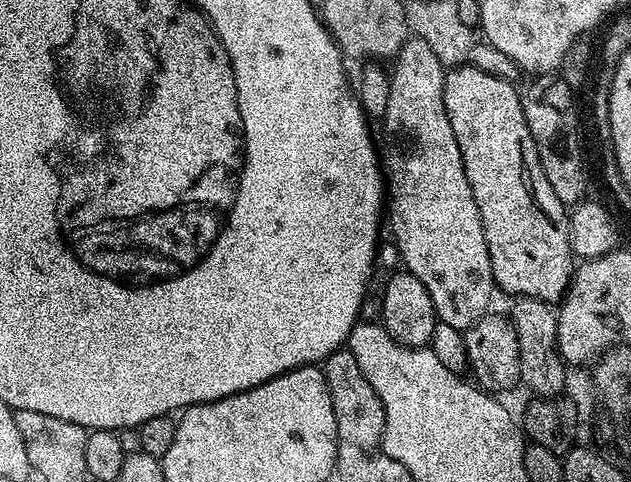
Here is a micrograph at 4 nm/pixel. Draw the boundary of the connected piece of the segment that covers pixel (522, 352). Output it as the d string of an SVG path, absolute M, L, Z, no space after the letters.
M530 296L514 299L511 319L519 338L519 358L521 359L521 384L533 391L537 398L557 398L565 388L567 365L557 350L557 312L546 301Z

